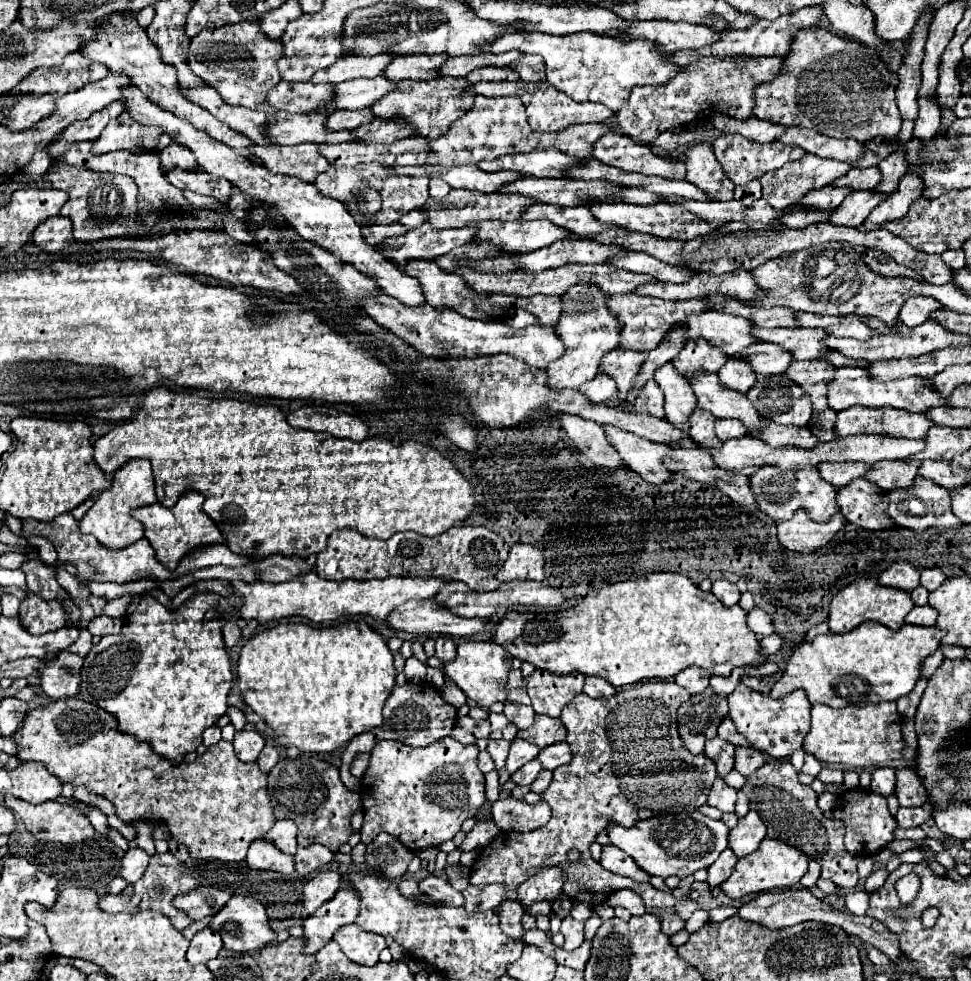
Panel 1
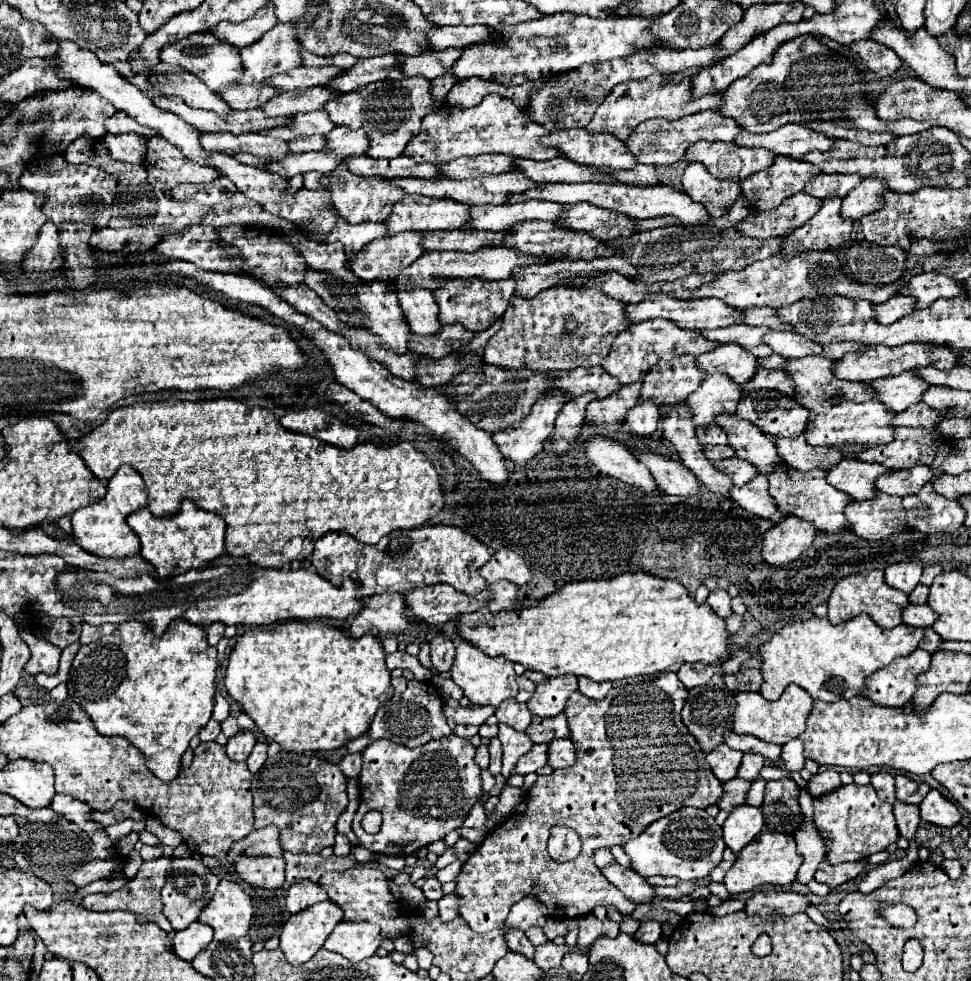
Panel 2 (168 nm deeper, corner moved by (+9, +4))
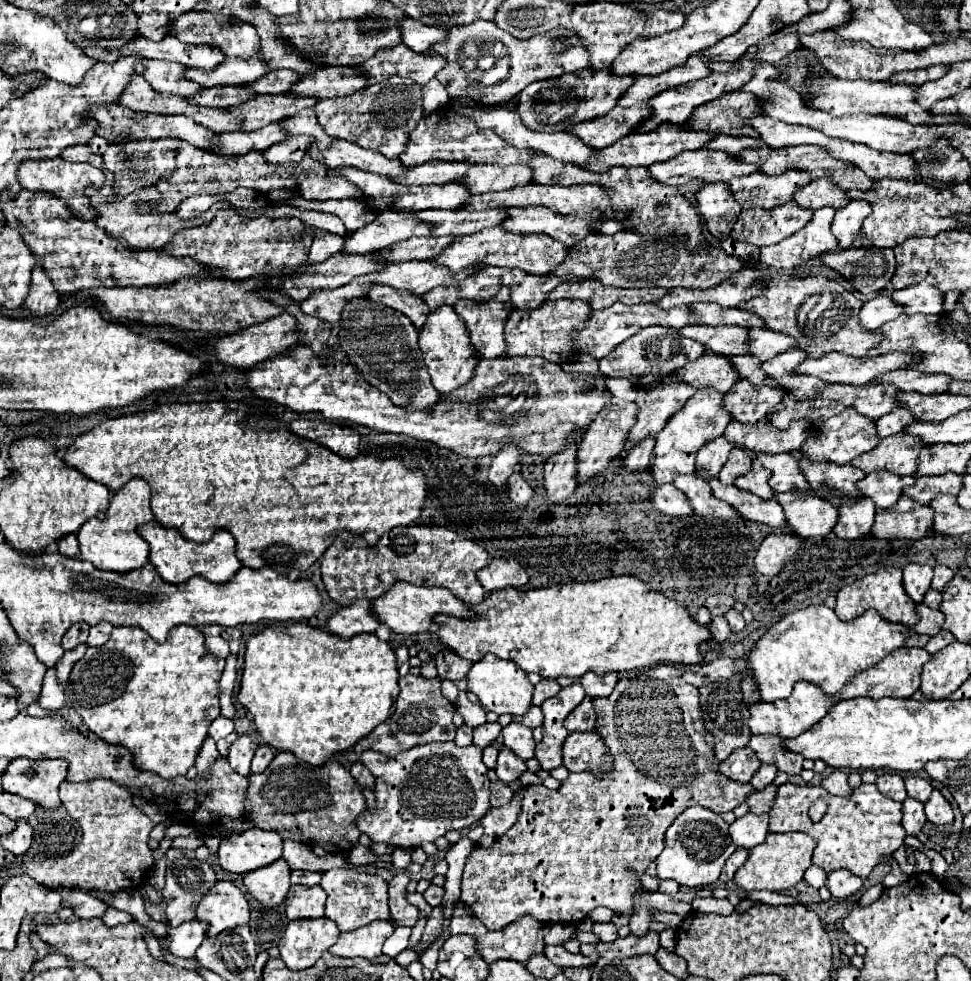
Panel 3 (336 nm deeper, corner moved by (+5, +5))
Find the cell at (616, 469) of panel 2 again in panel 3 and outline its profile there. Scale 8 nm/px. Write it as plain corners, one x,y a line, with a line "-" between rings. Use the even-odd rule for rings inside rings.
659,484
649,494
649,500
653,502
653,508
669,514
669,516
691,516
693,508
689,500
685,500
685,494
679,492
673,484

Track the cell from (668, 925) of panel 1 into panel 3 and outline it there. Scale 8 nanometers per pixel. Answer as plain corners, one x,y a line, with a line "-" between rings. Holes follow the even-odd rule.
647,932
645,936
625,936
617,938
615,942
597,942
595,950
601,958
629,958
629,956
639,956
639,954
655,954
659,948
659,934
657,932

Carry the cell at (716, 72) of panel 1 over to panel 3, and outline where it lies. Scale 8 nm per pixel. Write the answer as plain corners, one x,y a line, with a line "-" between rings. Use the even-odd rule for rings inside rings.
647,102
629,108
621,108
617,104
605,116
575,124
573,128
569,128
569,132
579,136
591,148
605,148
609,144
615,144
621,136
637,130
643,124
643,120
649,118
651,112
653,110

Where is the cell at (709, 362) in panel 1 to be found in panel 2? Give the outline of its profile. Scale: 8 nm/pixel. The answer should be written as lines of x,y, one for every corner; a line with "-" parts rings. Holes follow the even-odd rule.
679,355
673,361
659,361
647,375
641,387
641,401
653,401
659,413
667,405
679,405
693,393
705,373
697,369
695,355

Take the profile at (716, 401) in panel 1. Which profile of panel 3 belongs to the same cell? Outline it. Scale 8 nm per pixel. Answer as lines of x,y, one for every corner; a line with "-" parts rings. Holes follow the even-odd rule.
753,454
753,462
771,470
769,484
775,492
789,492
791,488
807,488
809,482
799,470
797,460
791,454

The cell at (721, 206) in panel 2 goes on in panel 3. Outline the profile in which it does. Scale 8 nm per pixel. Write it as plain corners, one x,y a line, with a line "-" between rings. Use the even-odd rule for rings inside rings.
705,182
697,192
697,208
707,222
707,230
717,238
731,232
741,212
727,182

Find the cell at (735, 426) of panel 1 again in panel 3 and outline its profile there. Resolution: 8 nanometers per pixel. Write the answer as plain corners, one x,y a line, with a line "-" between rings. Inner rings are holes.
725,436
709,440
697,452
697,468
703,468
709,474
717,476
721,470
721,464
725,464
725,460
727,460
731,448
733,448
733,442
729,442

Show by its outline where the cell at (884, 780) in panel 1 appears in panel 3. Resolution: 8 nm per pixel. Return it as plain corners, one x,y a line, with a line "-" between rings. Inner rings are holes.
881,774
875,784
877,784
879,792
889,796
891,800
903,802
907,798
907,792
905,792
905,786
903,786
903,778
899,774

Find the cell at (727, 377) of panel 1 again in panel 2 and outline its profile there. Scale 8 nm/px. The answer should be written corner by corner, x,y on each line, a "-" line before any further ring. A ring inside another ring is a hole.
715,373
707,375
699,389
691,393
685,403
693,415
695,427
715,425
715,417
721,413
733,415
737,401
741,399
741,387
733,383
729,377

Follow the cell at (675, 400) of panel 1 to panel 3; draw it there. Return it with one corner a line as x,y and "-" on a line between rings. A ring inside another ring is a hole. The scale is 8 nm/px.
705,478
707,484
713,490
713,496
731,504
743,518
747,520
755,520
755,522
763,522
769,526
785,526
785,516
779,504
775,504
775,500
761,500
757,498
753,492
749,490
741,490
733,484
721,484
719,478

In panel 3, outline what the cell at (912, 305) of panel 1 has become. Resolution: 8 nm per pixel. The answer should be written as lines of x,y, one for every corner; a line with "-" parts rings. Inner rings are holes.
875,296
873,300
865,302
861,308
861,324
869,330
877,330
883,324
895,320
897,316
903,314
903,306
893,302
891,296

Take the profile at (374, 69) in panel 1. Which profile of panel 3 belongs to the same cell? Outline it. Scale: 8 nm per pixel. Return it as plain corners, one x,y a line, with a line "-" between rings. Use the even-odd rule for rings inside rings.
271,70
253,84
249,84
251,90
257,94
285,94
293,88
293,84
299,82
299,74
293,70

